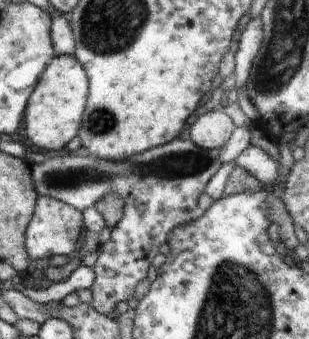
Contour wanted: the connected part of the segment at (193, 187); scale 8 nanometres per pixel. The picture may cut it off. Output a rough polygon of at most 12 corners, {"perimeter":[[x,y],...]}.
{"perimeter":[[176,138],[120,161],[33,164],[40,196],[80,213],[111,193],[123,216],[92,267],[115,314],[222,166]]}

